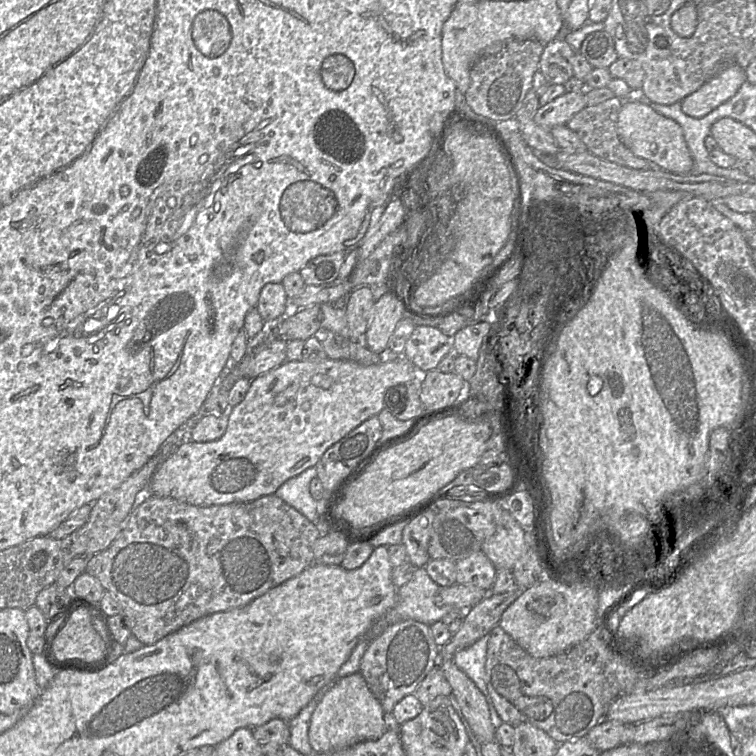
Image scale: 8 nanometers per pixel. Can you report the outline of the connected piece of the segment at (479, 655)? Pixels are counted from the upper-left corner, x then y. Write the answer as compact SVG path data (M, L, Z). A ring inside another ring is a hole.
M489 633L471 646L458 651L453 656L454 664L463 671L484 695L493 726L497 729L503 721L499 717L489 695L485 682L485 662Z

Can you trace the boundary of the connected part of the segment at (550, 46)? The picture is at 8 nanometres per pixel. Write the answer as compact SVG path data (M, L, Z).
M563 37L545 45L540 57L539 70L549 84L565 84L574 76L572 57L574 51Z

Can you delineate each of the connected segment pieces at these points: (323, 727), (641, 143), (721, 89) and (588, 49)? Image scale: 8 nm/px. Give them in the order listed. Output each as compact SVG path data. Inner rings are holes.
M360 672L338 678L310 719L309 743L315 753L331 753L364 741L376 741L386 732L384 711Z
M623 102L617 120L617 133L622 143L637 157L660 169L676 174L687 174L694 160L686 143L682 127L642 102Z
M732 65L686 96L681 101L682 111L693 118L704 117L732 98L745 81L745 69Z
M605 30L586 36L580 52L593 68L608 68L618 59L614 40Z

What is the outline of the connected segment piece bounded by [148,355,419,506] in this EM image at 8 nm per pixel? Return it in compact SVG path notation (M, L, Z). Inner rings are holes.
M403 355L370 366L330 358L284 361L251 380L244 400L229 408L228 426L222 437L210 442L186 440L167 457L152 475L148 492L195 506L244 503L275 494L285 481L314 467L329 447L367 419L377 416L386 407L386 393L392 387L416 381L418 374Z

